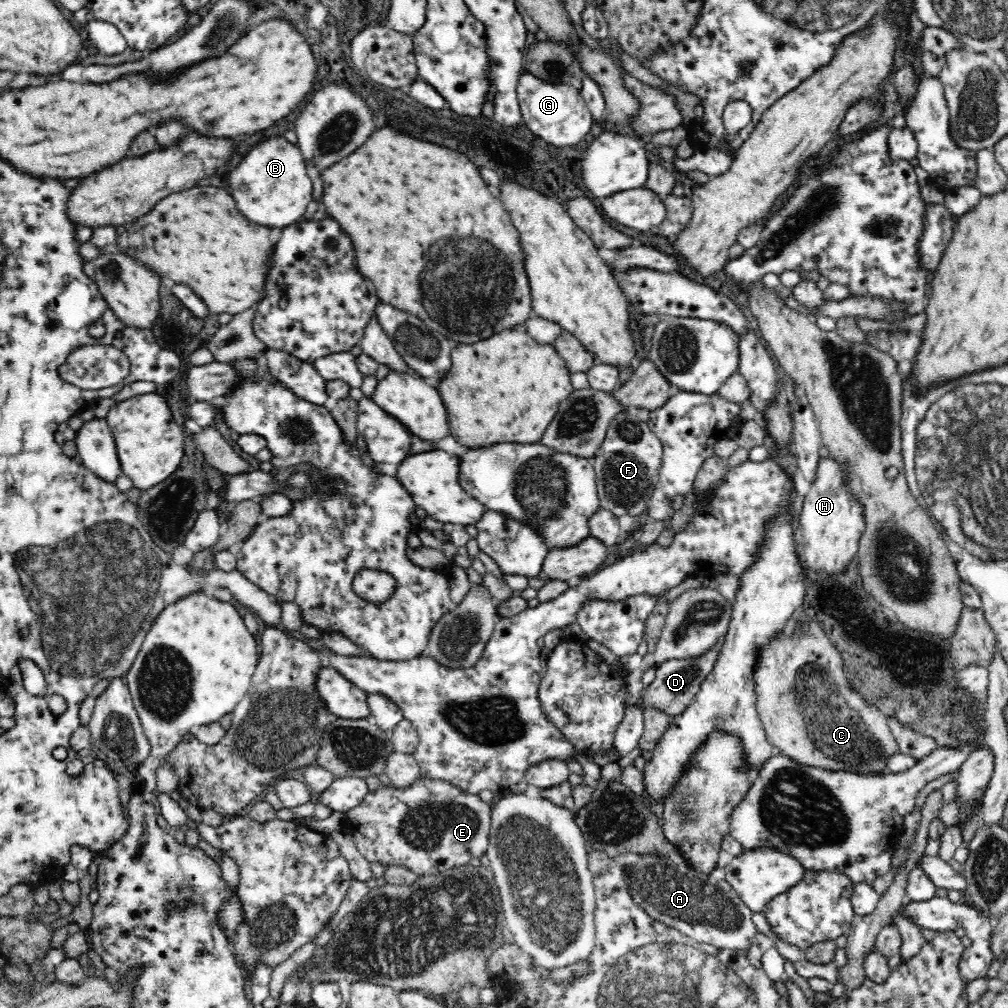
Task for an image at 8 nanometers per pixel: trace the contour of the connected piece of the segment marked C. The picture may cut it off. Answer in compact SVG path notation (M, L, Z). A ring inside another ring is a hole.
M809 615L802 626L787 626L768 638L764 646L760 646L756 654L754 666L754 693L756 693L756 711L762 722L767 742L792 760L807 766L825 770L846 771L852 773L890 773L886 766L888 754L869 738L864 722L850 710L846 700L840 696L840 690L848 690L848 682L840 678L840 670L844 668L840 654L830 643L824 630Z

